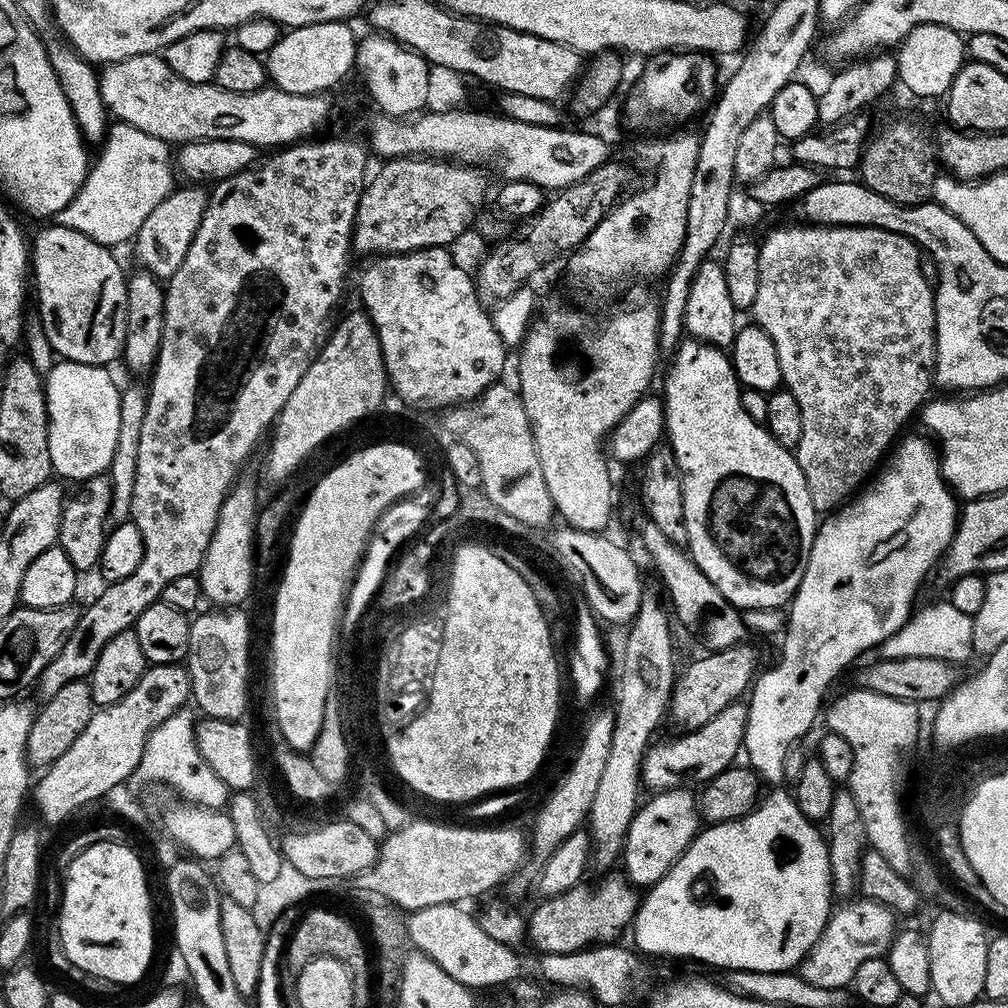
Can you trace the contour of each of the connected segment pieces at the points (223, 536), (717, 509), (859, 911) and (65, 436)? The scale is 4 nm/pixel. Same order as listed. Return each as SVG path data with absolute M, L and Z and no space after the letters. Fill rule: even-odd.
M241 479L232 485L228 497L222 502L218 522L214 526L214 534L210 538L210 546L206 546L204 561L199 570L200 585L204 591L204 600L212 606L240 606L252 592L252 556L254 560L254 541L256 538L256 488L250 481Z
M684 338L681 339L675 352L671 353L670 360L672 360L672 365L669 366L668 373L664 376L664 392L662 391L664 427L667 443L676 456L682 477L680 485L684 495L684 525L688 535L687 551L690 553L692 561L702 570L702 574L706 574L706 578L710 578L713 586L736 608L741 610L783 609L796 595L798 586L802 582L802 574L806 570L806 562L810 558L810 550L818 527L818 513L810 498L806 478L798 466L795 455L789 449L781 446L763 424L754 422L754 418L750 418L750 414L746 414L746 410L742 410L742 398L740 397L742 385L736 379L732 361L725 349L715 348L712 344L703 344L700 340Z
M867 898L853 899L835 909L828 918L818 942L811 952L800 961L798 973L813 986L847 989L854 978L854 970L866 962L866 958L878 958L887 953L892 937L898 931L897 917L891 908L876 900ZM852 903L853 904L848 904ZM896 919L896 920L895 920Z
M61 359L52 365L44 380L44 397L48 403L48 445L53 473L57 477L83 482L105 475L112 467L114 446L118 446L118 410L121 389L116 388L107 367L98 364L79 364Z

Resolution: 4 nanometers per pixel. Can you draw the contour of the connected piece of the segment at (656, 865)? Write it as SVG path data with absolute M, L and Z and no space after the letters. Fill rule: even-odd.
M684 786L665 788L652 794L648 801L645 799L637 807L628 832L624 835L622 849L622 864L624 860L622 872L632 881L633 885L651 886L657 884L670 871L672 863L696 839L698 829L702 824L702 817L697 797L691 796L686 789L687 787Z

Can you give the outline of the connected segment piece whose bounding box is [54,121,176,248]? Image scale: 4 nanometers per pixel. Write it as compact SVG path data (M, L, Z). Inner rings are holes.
M120 121L109 125L100 151L102 152L97 160L95 157L78 194L67 206L56 213L54 220L55 223L78 230L80 233L86 234L87 237L94 238L99 244L114 248L117 247L116 244L122 244L126 240L131 241L150 211L154 210L155 206L158 206L158 203L162 202L163 198L168 197L175 189L174 156L171 147L164 140L154 138L153 135L146 134L145 131Z

